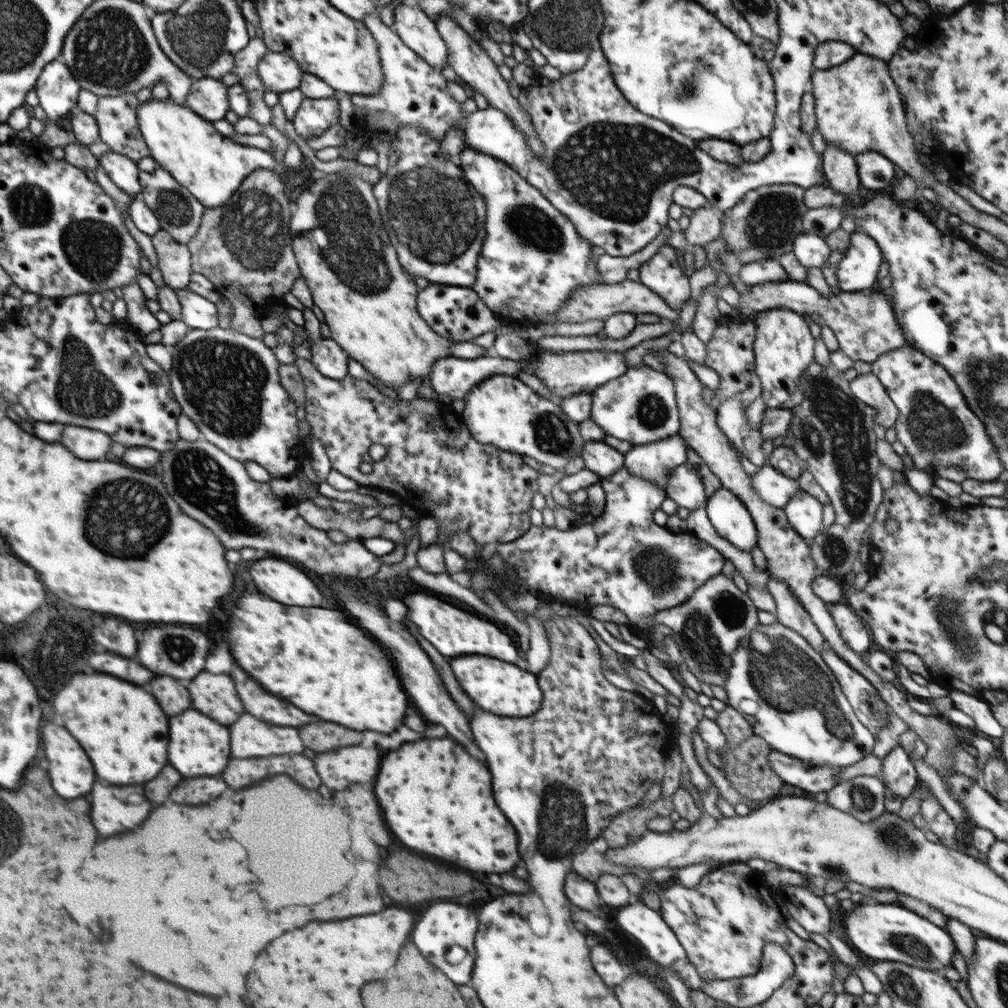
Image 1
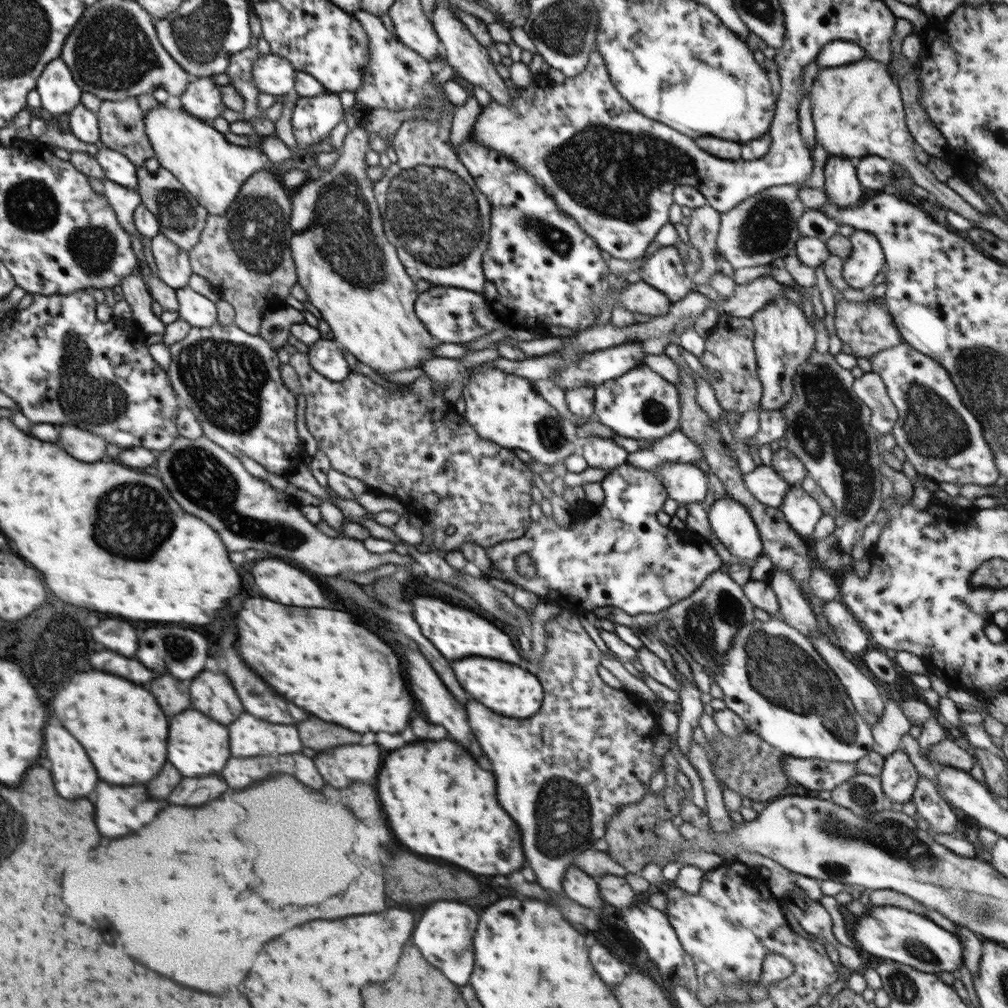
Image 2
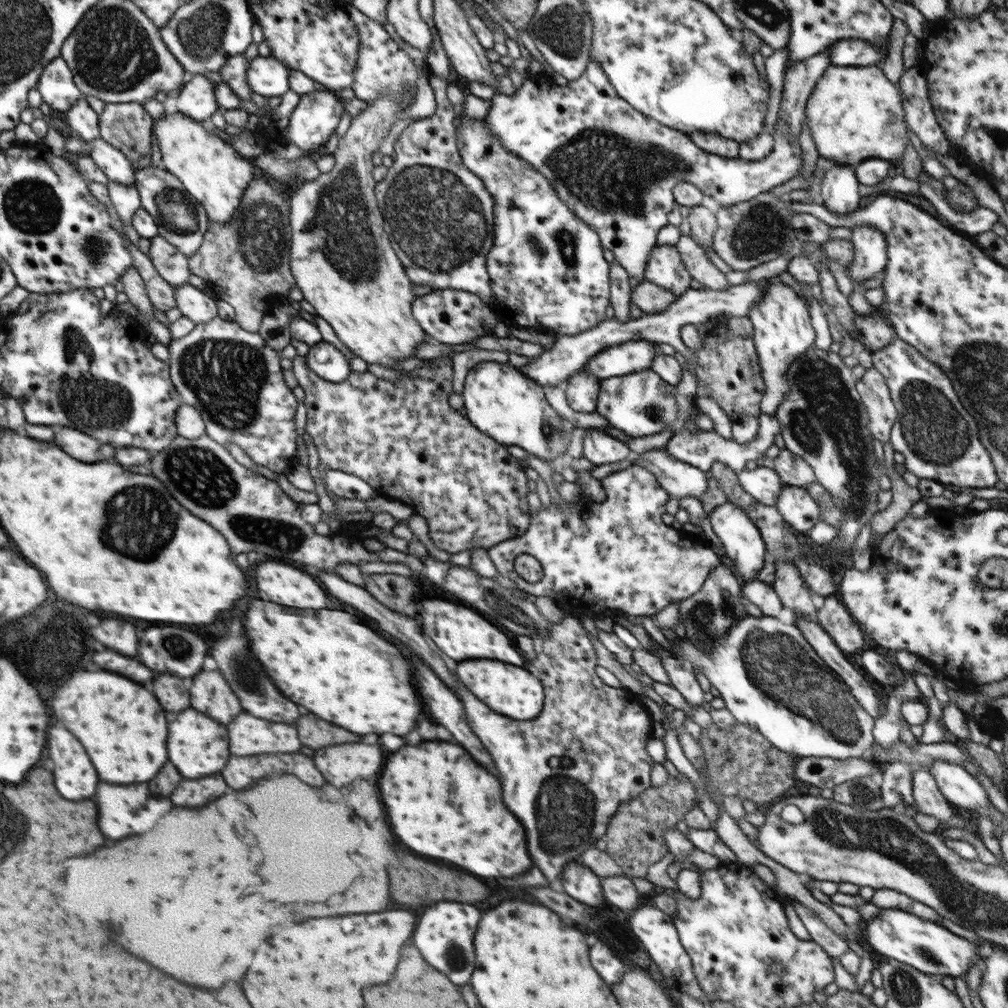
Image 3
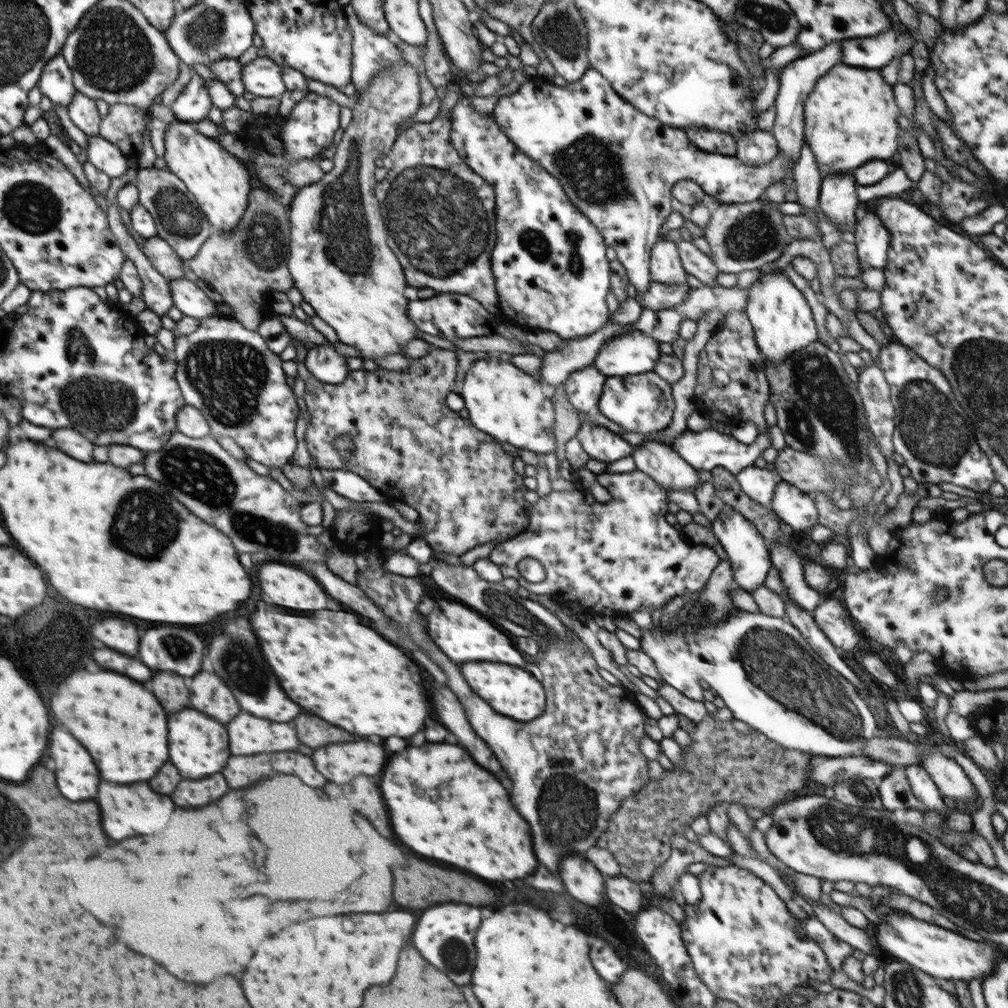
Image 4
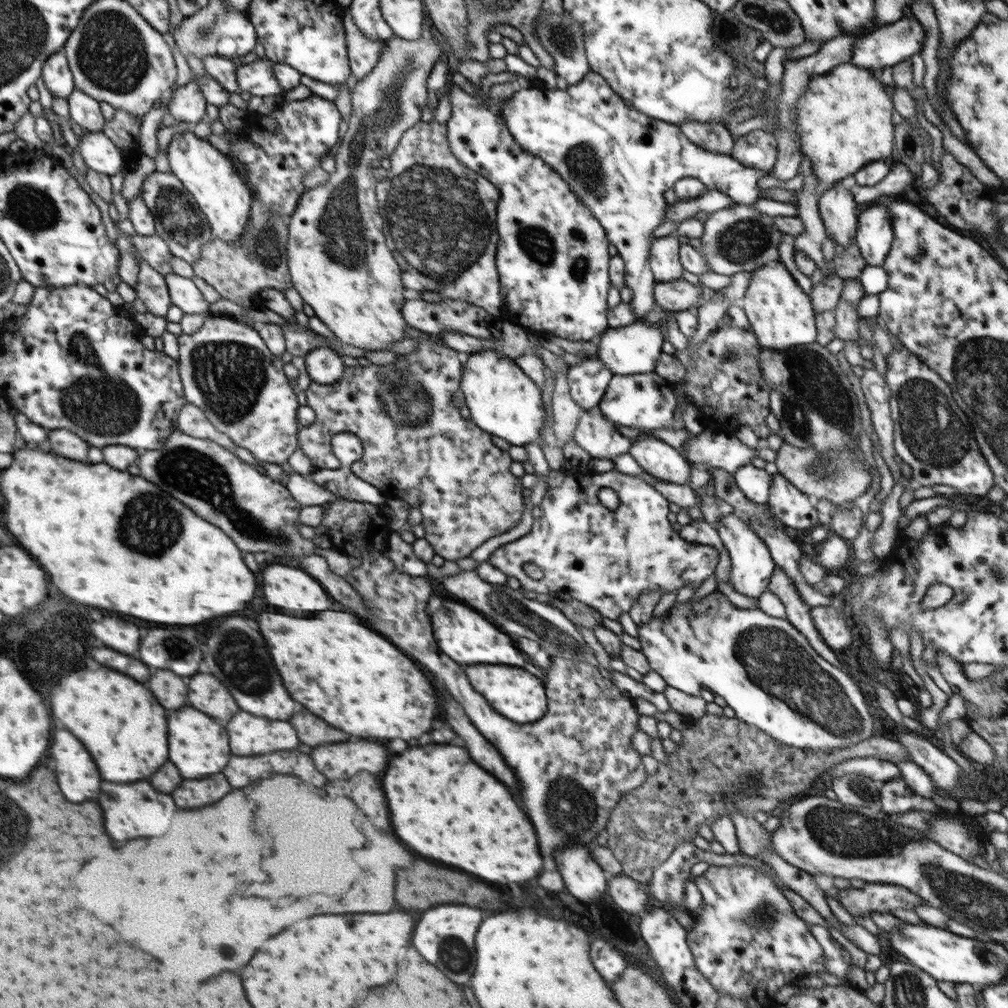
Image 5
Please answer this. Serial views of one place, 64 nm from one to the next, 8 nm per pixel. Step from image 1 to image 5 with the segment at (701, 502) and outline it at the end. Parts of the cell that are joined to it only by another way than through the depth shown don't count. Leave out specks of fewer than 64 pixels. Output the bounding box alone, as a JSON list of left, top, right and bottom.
[629,438,691,486]

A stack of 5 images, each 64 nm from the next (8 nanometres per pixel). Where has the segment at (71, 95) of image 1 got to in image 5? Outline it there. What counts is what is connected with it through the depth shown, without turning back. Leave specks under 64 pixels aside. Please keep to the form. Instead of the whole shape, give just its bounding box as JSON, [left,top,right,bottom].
[42,47,75,100]

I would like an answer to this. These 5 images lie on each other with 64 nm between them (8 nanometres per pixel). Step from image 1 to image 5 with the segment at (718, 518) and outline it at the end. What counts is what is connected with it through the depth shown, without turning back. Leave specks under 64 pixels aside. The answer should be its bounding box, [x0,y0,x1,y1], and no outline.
[716,512,777,599]

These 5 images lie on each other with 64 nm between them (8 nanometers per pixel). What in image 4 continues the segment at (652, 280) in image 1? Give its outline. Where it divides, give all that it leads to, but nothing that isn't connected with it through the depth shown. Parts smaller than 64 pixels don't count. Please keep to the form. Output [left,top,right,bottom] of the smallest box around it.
[651,238,687,285]

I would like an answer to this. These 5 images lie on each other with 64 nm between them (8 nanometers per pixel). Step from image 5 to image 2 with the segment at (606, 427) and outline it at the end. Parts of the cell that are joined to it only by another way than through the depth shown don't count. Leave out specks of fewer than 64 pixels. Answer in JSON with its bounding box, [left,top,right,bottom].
[582,435,629,473]

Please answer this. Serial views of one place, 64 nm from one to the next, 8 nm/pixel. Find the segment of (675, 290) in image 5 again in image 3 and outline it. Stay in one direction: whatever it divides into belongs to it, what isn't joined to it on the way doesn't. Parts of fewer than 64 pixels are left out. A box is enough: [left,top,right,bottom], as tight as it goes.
[630,280,677,314]

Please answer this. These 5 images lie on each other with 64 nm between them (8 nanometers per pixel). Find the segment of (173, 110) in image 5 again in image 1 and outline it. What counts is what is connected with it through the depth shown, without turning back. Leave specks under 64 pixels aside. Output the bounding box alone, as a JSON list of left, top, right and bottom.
[185,79,230,121]

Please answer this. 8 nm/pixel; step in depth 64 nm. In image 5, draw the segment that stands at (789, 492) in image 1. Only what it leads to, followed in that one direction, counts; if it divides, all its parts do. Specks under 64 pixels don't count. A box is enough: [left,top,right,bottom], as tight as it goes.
[734,463,772,506]

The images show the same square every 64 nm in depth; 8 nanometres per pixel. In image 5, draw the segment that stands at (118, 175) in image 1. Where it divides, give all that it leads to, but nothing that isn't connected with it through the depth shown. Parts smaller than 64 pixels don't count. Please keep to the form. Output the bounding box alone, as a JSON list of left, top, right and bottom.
[77,129,124,177]

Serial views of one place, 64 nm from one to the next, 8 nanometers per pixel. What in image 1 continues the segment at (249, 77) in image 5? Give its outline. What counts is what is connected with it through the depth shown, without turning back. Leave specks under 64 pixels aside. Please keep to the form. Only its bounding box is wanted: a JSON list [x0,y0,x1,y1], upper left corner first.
[257,51,303,94]

